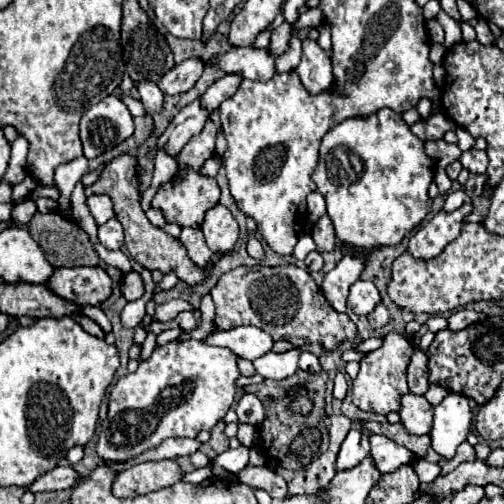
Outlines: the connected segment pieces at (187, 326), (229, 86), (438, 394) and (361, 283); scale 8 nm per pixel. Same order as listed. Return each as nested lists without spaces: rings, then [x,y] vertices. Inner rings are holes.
[[[181,312],[175,320],[177,320],[179,328],[181,328],[181,330],[185,330],[185,332],[189,332],[189,330],[197,328],[197,320],[195,320],[195,314],[193,314],[193,312]]]
[[[225,74],[223,78],[215,80],[215,82],[201,94],[201,98],[199,98],[201,108],[205,108],[205,110],[209,110],[209,112],[215,112],[223,100],[231,98],[231,96],[237,92],[241,80],[243,80],[241,74]]]
[[[431,384],[431,386],[429,386],[429,390],[425,392],[425,398],[427,398],[427,402],[429,402],[429,404],[433,404],[433,406],[435,406],[435,404],[439,404],[447,394],[449,394],[449,392],[447,392],[445,388],[441,388],[441,386],[437,386],[437,384]]]
[[[357,280],[353,286],[351,286],[351,292],[349,292],[349,308],[359,314],[359,316],[367,316],[373,312],[373,308],[381,302],[379,298],[379,290],[375,288],[373,282],[365,282],[365,280]]]

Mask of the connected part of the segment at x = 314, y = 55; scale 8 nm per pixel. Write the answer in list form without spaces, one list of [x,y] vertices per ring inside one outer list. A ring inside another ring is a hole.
[[[315,40],[303,42],[303,58],[301,64],[295,68],[301,78],[301,84],[311,96],[329,94],[333,90],[333,64],[331,58],[317,46]]]

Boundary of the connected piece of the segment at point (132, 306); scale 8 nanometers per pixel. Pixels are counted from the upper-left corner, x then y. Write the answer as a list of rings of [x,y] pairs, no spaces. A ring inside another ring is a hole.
[[[139,300],[137,302],[129,302],[127,306],[125,306],[125,310],[123,310],[123,314],[121,314],[121,320],[123,320],[123,324],[127,326],[127,328],[133,328],[133,326],[137,326],[137,322],[141,320],[141,304],[139,304]]]

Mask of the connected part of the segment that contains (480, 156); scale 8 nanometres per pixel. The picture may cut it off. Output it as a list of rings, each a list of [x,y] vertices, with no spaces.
[[[477,148],[463,152],[459,156],[459,162],[463,164],[463,168],[467,168],[473,174],[485,174],[485,170],[487,170],[487,154]]]

